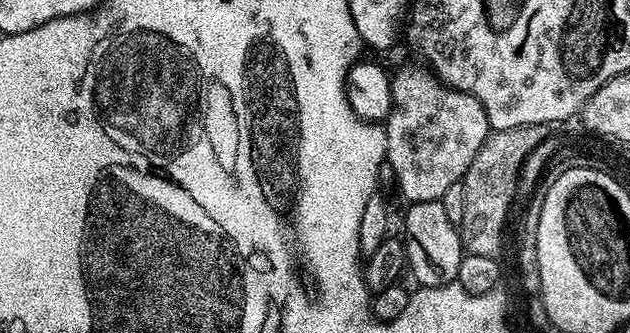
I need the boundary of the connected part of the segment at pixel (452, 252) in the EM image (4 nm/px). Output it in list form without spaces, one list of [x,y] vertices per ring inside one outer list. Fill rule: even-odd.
[[[412,202],[405,207],[406,234],[404,245],[409,273],[414,273],[419,287],[449,286],[460,272],[460,260],[464,253],[459,227],[444,213],[444,204],[437,202]]]

